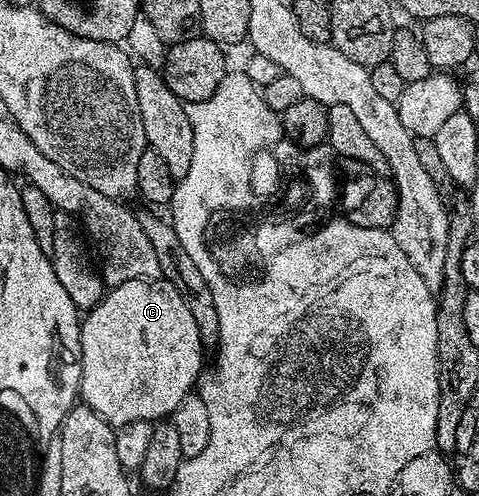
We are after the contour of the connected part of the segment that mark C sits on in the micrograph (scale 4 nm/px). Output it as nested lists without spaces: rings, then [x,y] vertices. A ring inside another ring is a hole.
[[[141,278],[111,286],[81,323],[82,375],[78,393],[81,401],[91,406],[109,426],[121,428],[134,422],[157,423],[169,419],[195,389],[203,373],[204,347],[196,319],[188,304],[184,304],[184,295],[168,281]]]

